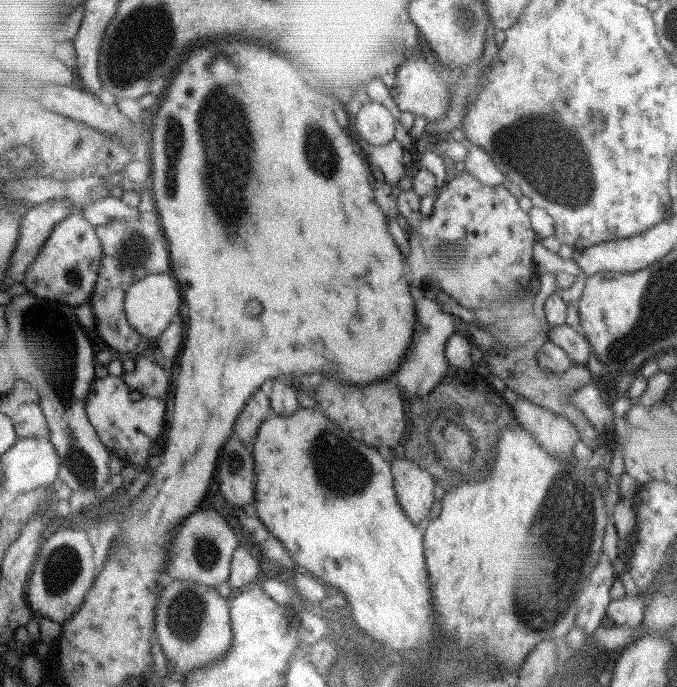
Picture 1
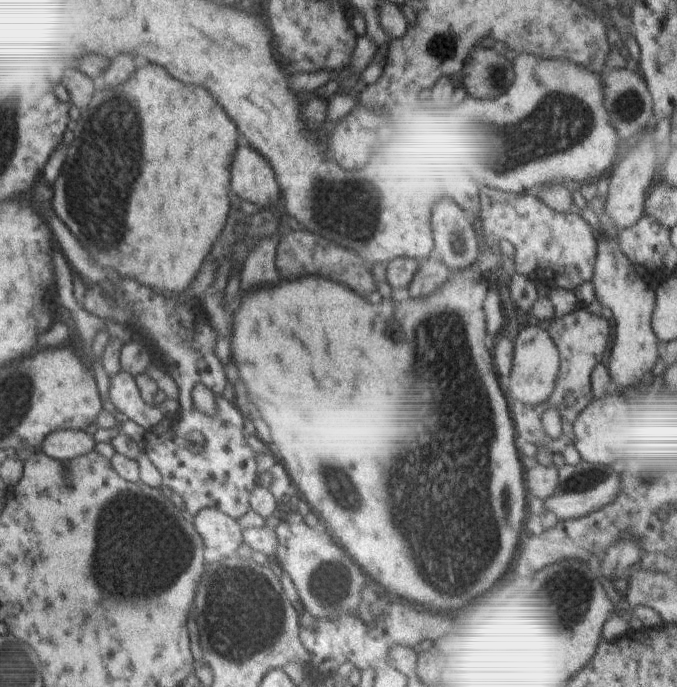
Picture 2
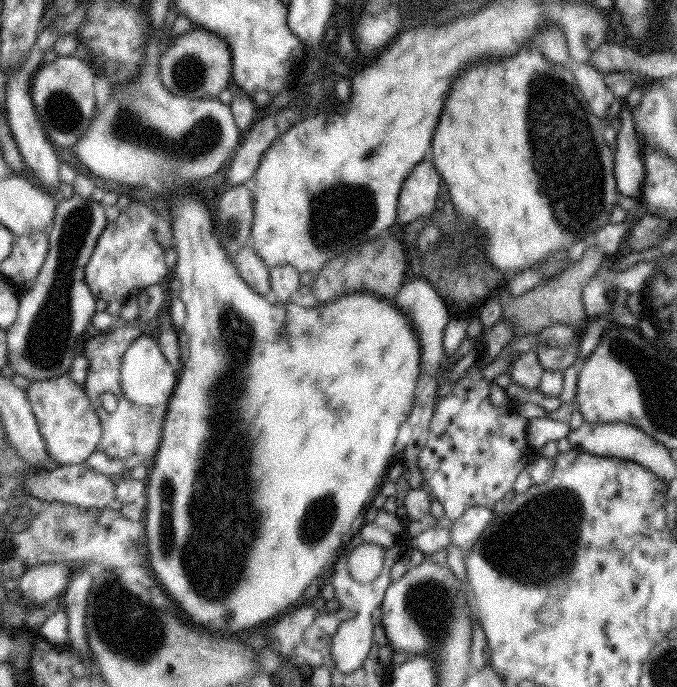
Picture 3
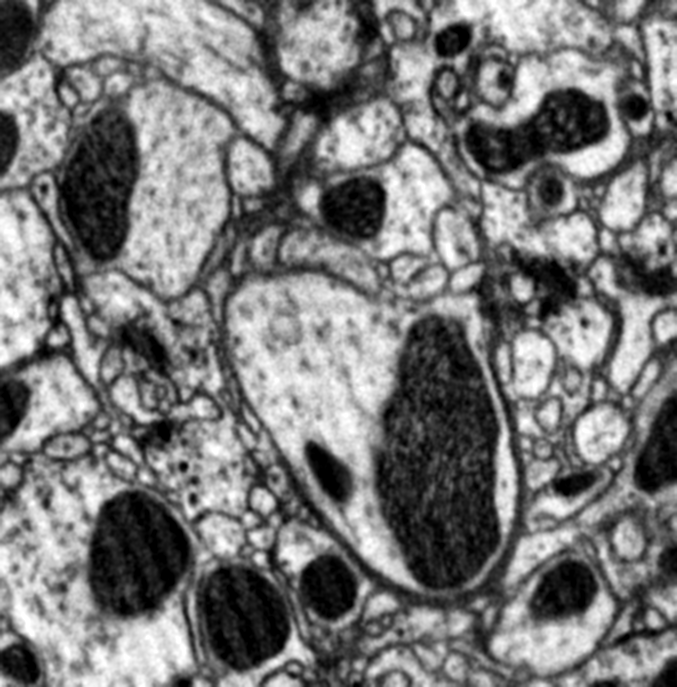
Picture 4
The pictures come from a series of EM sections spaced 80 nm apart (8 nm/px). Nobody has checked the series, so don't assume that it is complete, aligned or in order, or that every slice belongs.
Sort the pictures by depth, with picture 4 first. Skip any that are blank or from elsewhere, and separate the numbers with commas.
4, 2, 3, 1

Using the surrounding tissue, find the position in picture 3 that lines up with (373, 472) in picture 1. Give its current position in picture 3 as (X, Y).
(376, 216)

